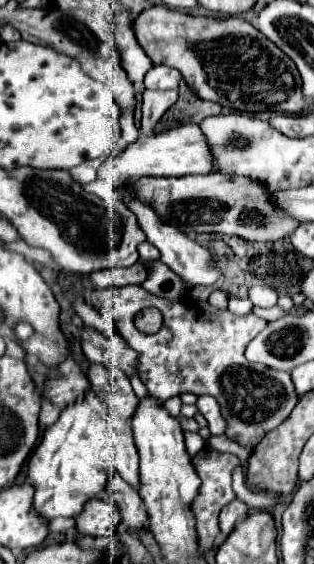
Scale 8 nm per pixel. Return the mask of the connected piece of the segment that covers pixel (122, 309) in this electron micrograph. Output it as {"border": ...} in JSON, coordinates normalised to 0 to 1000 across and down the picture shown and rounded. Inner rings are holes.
{"border":[[[446,504],[363,514],[293,514],[287,532],[325,560],[350,553],[376,592],[439,624],[439,667],[478,702],[497,702],[516,713],[586,695],[682,702],[726,748],[720,773],[758,780],[783,794],[803,798],[841,770],[898,752],[943,720],[949,702],[924,660],[866,660],[860,652],[803,645],[777,635],[790,606],[841,585],[847,567],[809,557],[752,560],[726,550],[650,557],[618,532],[510,528],[459,514]],[[471,543],[503,546],[522,560],[522,574],[497,592],[459,592],[427,578],[427,560]]]}

